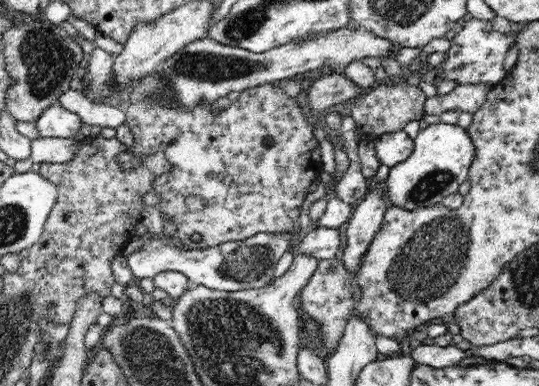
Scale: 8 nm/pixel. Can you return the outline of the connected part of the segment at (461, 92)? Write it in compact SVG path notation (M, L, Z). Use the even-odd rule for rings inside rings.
M480 83L477 85L458 85L454 90L444 95L427 97L426 116L440 116L446 111L459 110L474 114L482 108L486 102L488 92L493 88L492 84Z

